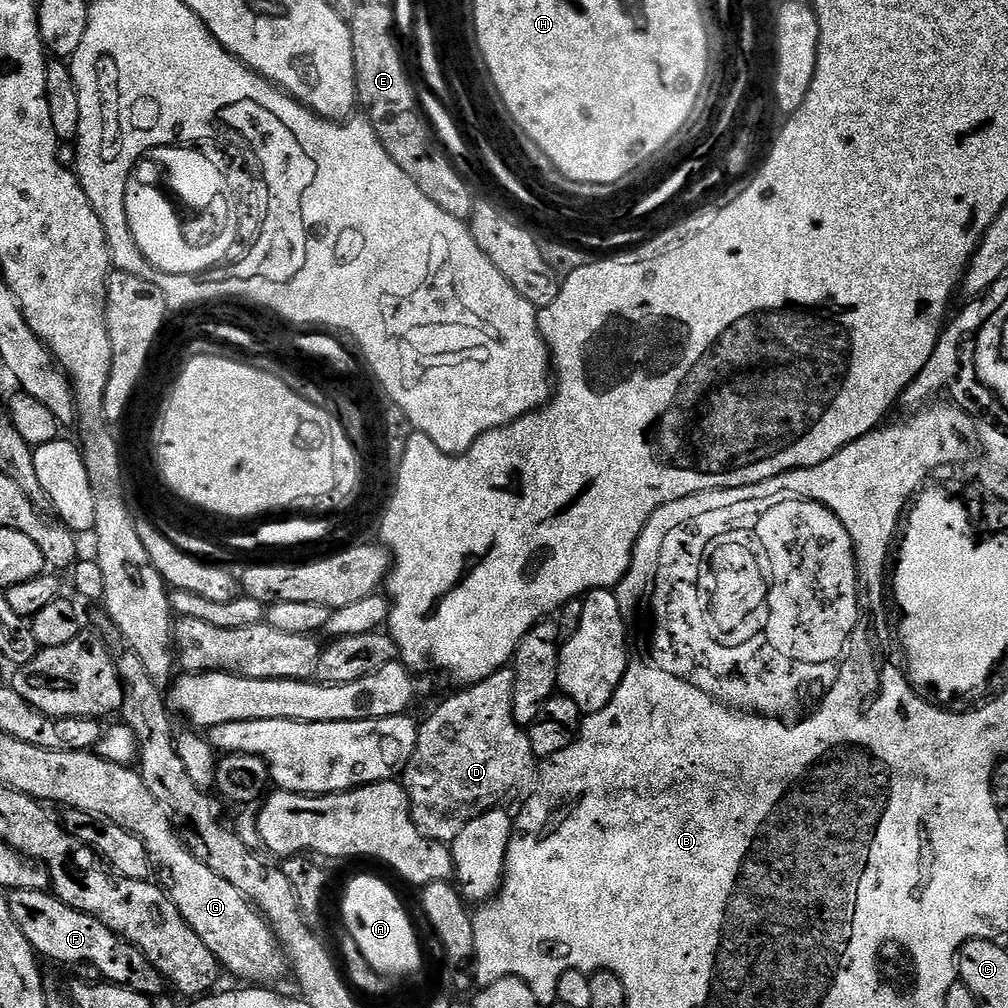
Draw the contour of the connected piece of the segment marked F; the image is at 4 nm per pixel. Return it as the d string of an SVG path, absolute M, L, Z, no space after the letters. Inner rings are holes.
M9 891L7 897L10 914L14 914L14 922L18 922L22 934L26 934L37 957L45 961L57 960L58 963L68 966L90 963L98 966L103 979L109 984L123 984L126 988L133 988L153 998L165 995L165 978L148 961L146 954L138 951L129 940L114 934L114 930L98 922L98 918L66 906L51 891Z

